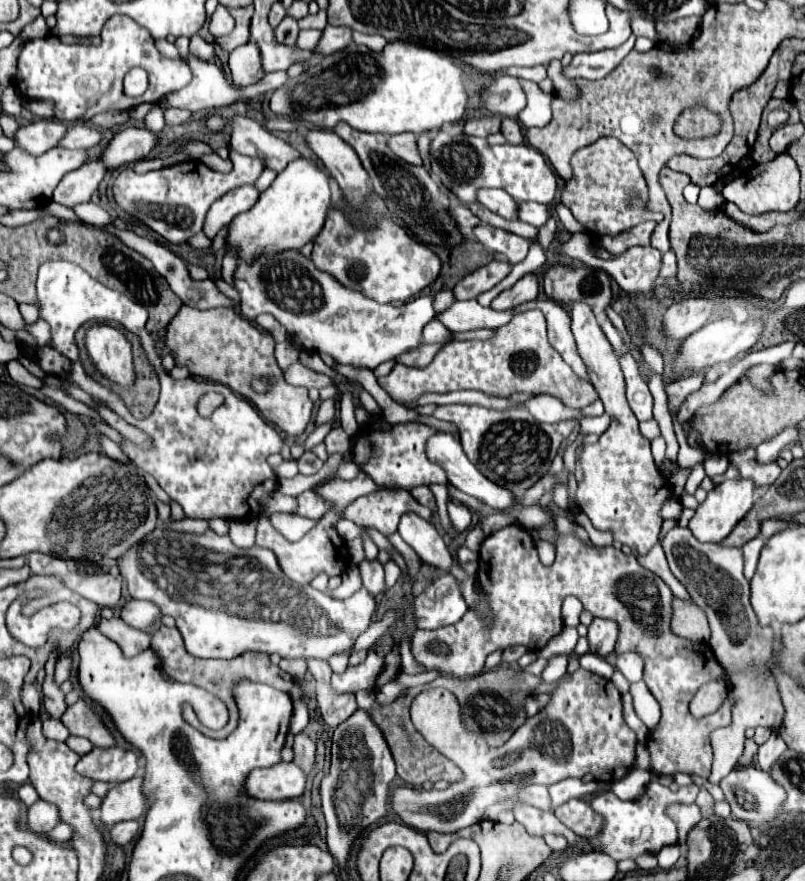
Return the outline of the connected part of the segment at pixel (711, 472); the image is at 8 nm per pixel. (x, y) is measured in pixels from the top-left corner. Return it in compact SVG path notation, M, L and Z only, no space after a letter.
M707 454L707 458L705 458L705 462L703 462L703 466L705 466L705 472L707 472L707 476L717 476L717 474L725 474L725 470L727 470L727 456L725 454Z

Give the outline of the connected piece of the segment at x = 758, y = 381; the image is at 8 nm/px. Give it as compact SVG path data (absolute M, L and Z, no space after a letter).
M763 364L763 366L755 366L747 372L747 376L753 380L753 384L761 390L769 390L769 384L767 384L767 378L775 374L775 366L769 366L769 364Z

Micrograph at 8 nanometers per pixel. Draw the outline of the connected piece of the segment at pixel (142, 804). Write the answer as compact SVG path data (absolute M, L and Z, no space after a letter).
M135 776L109 790L101 806L101 822L105 826L113 826L123 820L139 820L147 806L149 802L143 792L143 778Z

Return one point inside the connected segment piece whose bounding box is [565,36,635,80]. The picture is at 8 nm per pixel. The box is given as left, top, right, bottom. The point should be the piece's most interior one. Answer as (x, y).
(592, 65)

